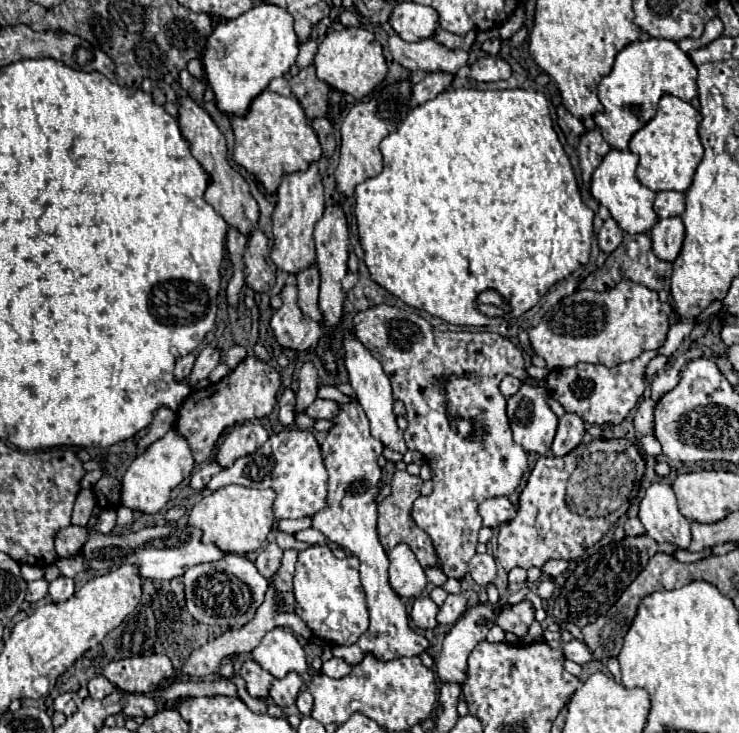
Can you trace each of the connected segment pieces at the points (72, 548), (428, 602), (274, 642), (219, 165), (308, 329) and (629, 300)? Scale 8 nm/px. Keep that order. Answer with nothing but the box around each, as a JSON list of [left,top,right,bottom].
[[54,527,86,557],[410,595,440,629],[250,627,306,679],[178,95,258,235],[270,285,322,355],[530,279,670,369]]

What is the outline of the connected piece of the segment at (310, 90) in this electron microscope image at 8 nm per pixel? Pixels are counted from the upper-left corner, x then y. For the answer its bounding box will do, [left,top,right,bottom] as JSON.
[290,65,330,121]

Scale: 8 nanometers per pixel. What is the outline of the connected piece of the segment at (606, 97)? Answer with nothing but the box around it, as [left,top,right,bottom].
[594,39,696,151]

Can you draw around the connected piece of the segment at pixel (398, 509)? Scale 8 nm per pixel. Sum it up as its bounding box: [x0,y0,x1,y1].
[378,471,440,567]

